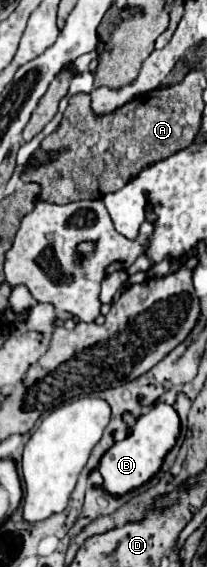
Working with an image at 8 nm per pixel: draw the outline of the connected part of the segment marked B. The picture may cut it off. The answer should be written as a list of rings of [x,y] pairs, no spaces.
[[[165,403],[153,405],[153,409],[149,413],[141,415],[137,419],[137,423],[129,431],[129,435],[123,441],[115,443],[101,457],[99,473],[103,475],[103,489],[113,497],[121,497],[121,495],[141,487],[143,483],[147,483],[161,469],[165,455],[173,449],[173,445],[179,437],[179,429],[181,427],[179,427],[177,411],[171,405],[165,405]]]

